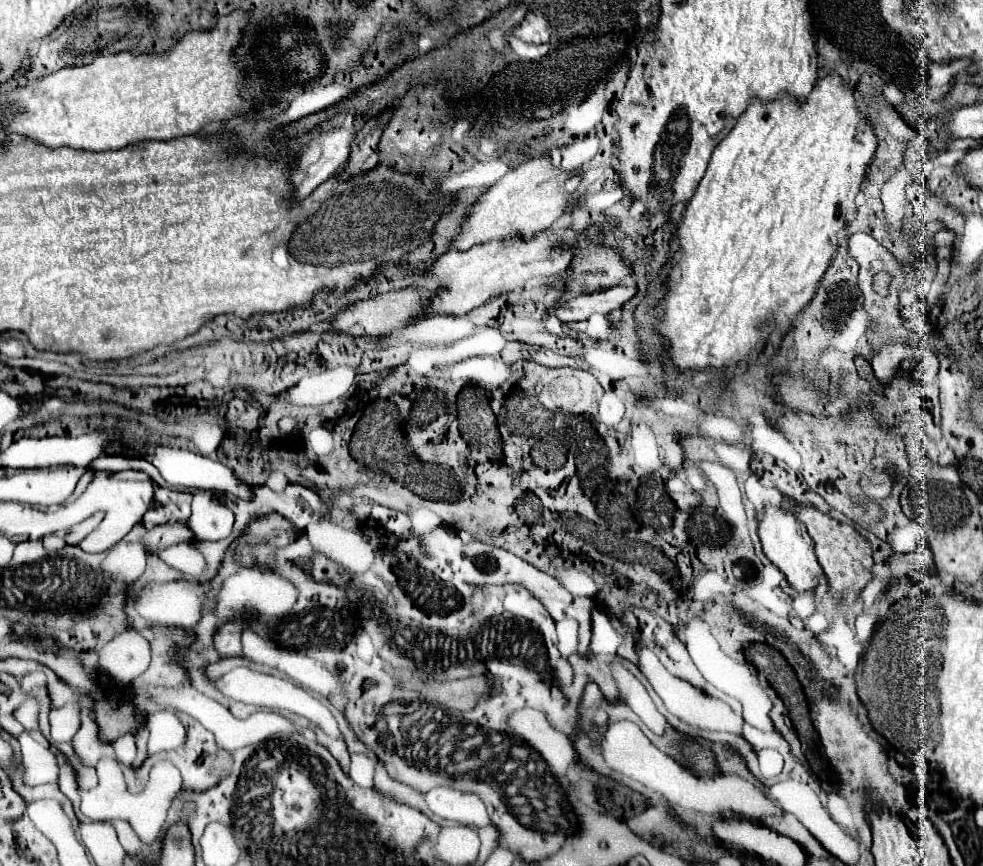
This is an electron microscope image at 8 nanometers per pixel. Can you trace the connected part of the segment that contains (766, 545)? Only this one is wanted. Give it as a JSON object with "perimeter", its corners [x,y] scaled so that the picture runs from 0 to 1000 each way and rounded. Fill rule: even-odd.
{"perimeter":[[[797,584],[784,587],[776,594],[776,600],[772,603],[772,621],[778,642],[784,647],[784,651],[788,651],[799,663],[799,670],[809,684],[823,684],[831,679],[831,672],[835,672],[833,665],[837,665],[837,661],[829,644],[827,626],[821,612],[817,612],[817,607],[813,607],[813,603],[809,603],[809,598],[805,598],[805,594],[797,589]]]}

